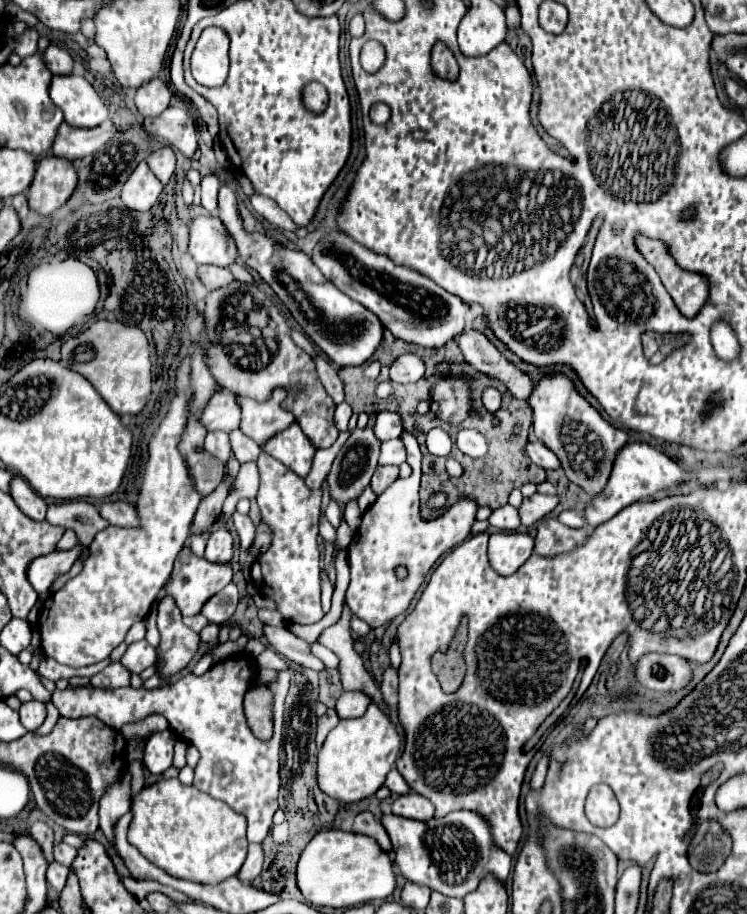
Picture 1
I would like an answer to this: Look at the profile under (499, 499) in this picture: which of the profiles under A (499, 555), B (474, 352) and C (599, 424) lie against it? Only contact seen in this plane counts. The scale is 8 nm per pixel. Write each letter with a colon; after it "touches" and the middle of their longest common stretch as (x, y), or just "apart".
A: apart
B: touches (512, 395)
C: touches (531, 411)

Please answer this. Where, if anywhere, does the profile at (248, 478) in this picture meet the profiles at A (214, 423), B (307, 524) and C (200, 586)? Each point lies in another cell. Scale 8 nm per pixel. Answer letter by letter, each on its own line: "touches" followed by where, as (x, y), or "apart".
A: apart
B: touches (259, 480)
C: apart

